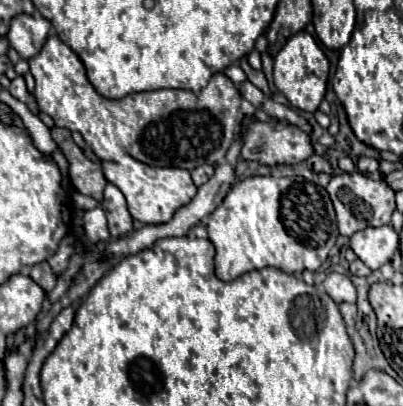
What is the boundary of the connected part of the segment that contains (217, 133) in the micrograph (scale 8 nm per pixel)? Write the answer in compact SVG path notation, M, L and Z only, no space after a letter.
M49 36L41 52L29 58L29 68L35 78L33 94L37 98L39 110L49 114L59 128L79 132L99 160L111 160L113 154L123 152L149 166L175 166L185 170L193 170L201 164L219 166L225 162L227 150L233 142L235 118L237 120L241 118L241 112L239 112L241 94L237 86L223 72L217 72L209 80L209 84L197 94L191 90L153 90L153 92L129 94L121 100L109 100L95 92L95 88L87 80L87 74L79 56L67 44L63 44L57 36Z

